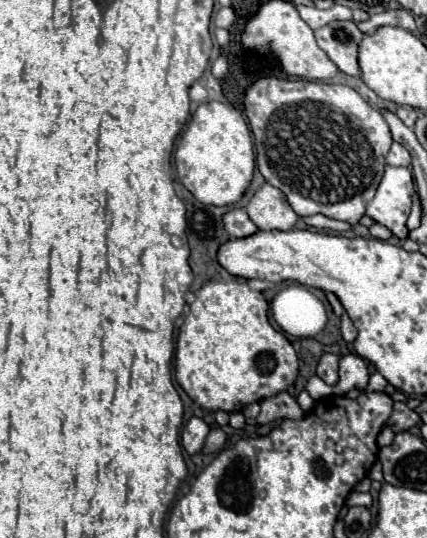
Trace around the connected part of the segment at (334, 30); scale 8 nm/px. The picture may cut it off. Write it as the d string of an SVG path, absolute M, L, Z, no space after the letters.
M331 21L315 31L319 47L347 75L359 75L359 43L365 37L353 21Z

